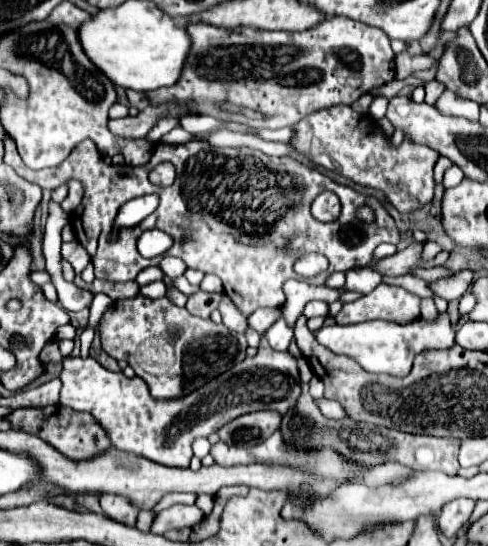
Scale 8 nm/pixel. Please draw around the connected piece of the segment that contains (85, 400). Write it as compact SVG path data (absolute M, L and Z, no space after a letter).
M261 340L261 348L257 356L245 358L237 366L229 368L229 372L207 382L201 390L195 390L193 394L179 398L179 400L153 400L149 396L147 384L141 378L137 376L127 378L121 372L109 372L91 356L89 358L81 358L81 356L63 358L61 382L63 382L63 388L61 388L59 404L75 412L89 412L105 430L105 434L109 434L113 446L117 446L119 450L139 454L153 462L159 462L163 466L173 466L173 468L189 468L189 462L193 458L191 442L195 438L209 436L217 432L221 426L229 424L233 418L247 414L247 412L255 412L255 410L277 410L281 416L285 416L287 412L295 410L297 398L301 394L297 360L289 352L275 352L265 340Z

